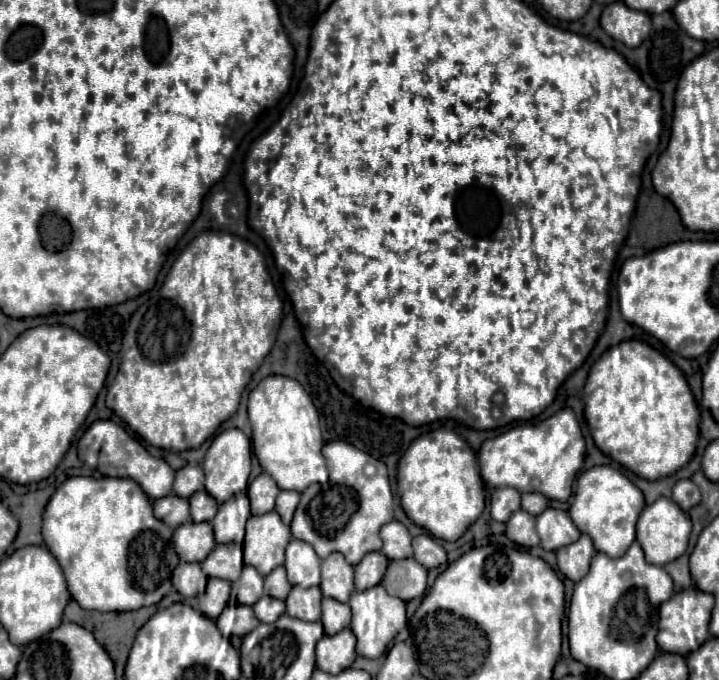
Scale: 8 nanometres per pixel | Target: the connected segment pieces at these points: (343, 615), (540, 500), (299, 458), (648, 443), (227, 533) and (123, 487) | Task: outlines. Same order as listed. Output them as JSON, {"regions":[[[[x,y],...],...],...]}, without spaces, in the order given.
{"regions":[[[[325,597],[323,603],[321,603],[321,607],[323,607],[321,621],[323,621],[323,627],[325,627],[327,635],[335,635],[337,631],[349,627],[349,623],[351,623],[351,611],[349,611],[347,603],[341,603],[337,599]]],[[[523,493],[521,495],[521,509],[529,511],[531,515],[539,515],[549,505],[549,499],[541,493]]],[[[285,375],[265,377],[249,393],[249,421],[253,427],[253,453],[265,473],[273,475],[281,489],[305,491],[313,483],[327,481],[327,461],[321,453],[323,437],[319,413],[297,379]]],[[[629,339],[609,347],[587,375],[583,399],[595,445],[639,477],[649,481],[667,477],[695,453],[698,403],[681,369],[645,341]]],[[[237,493],[233,499],[219,505],[215,519],[211,521],[215,529],[217,543],[243,543],[245,523],[251,517],[247,493]]],[[[71,477],[49,499],[43,513],[43,541],[61,563],[67,587],[83,609],[133,611],[159,603],[171,591],[171,571],[179,559],[173,551],[173,529],[153,517],[149,497],[133,479]]]]}

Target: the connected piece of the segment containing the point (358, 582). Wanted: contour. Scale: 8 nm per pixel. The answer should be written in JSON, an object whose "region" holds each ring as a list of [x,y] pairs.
{"region":[[[371,551],[369,555],[365,555],[365,559],[355,565],[355,589],[365,591],[369,587],[375,587],[383,579],[387,565],[389,559],[385,559],[381,551]]]}

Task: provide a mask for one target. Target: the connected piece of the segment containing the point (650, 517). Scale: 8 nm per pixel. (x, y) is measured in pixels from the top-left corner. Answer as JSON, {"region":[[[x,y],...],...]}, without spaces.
{"region":[[[667,497],[657,499],[653,505],[647,505],[637,521],[637,541],[643,547],[645,559],[653,565],[665,565],[675,561],[687,551],[687,541],[691,535],[691,521],[689,517]]]}

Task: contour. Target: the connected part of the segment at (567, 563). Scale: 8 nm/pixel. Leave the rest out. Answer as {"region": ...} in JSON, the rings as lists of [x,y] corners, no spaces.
{"region":[[[581,535],[575,543],[565,545],[557,551],[559,571],[577,583],[579,579],[583,579],[587,575],[593,553],[595,553],[595,547],[593,547],[593,541],[589,539],[589,535]]]}

